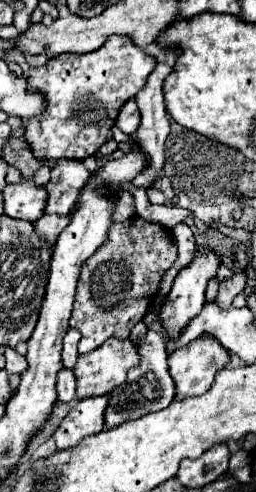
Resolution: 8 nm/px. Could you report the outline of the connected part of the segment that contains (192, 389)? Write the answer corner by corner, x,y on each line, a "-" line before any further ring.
200,335
186,347
168,357
172,379
176,381
176,399
202,395
214,383
216,371
230,361
228,351
212,335

